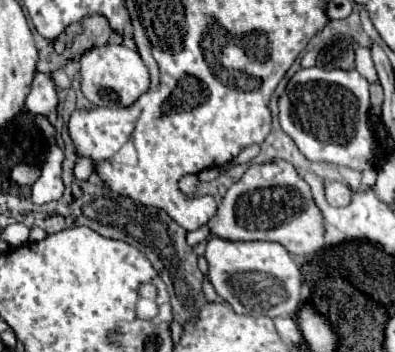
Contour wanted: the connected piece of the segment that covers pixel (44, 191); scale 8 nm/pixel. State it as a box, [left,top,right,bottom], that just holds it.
[32,147,64,203]

